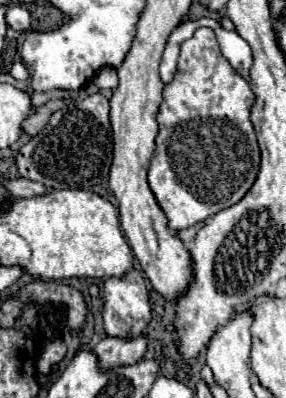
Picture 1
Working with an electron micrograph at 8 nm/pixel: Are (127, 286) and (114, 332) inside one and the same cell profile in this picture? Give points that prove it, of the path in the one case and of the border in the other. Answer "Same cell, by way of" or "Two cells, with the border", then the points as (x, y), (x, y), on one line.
Same cell, by way of (115, 295), (108, 313)

